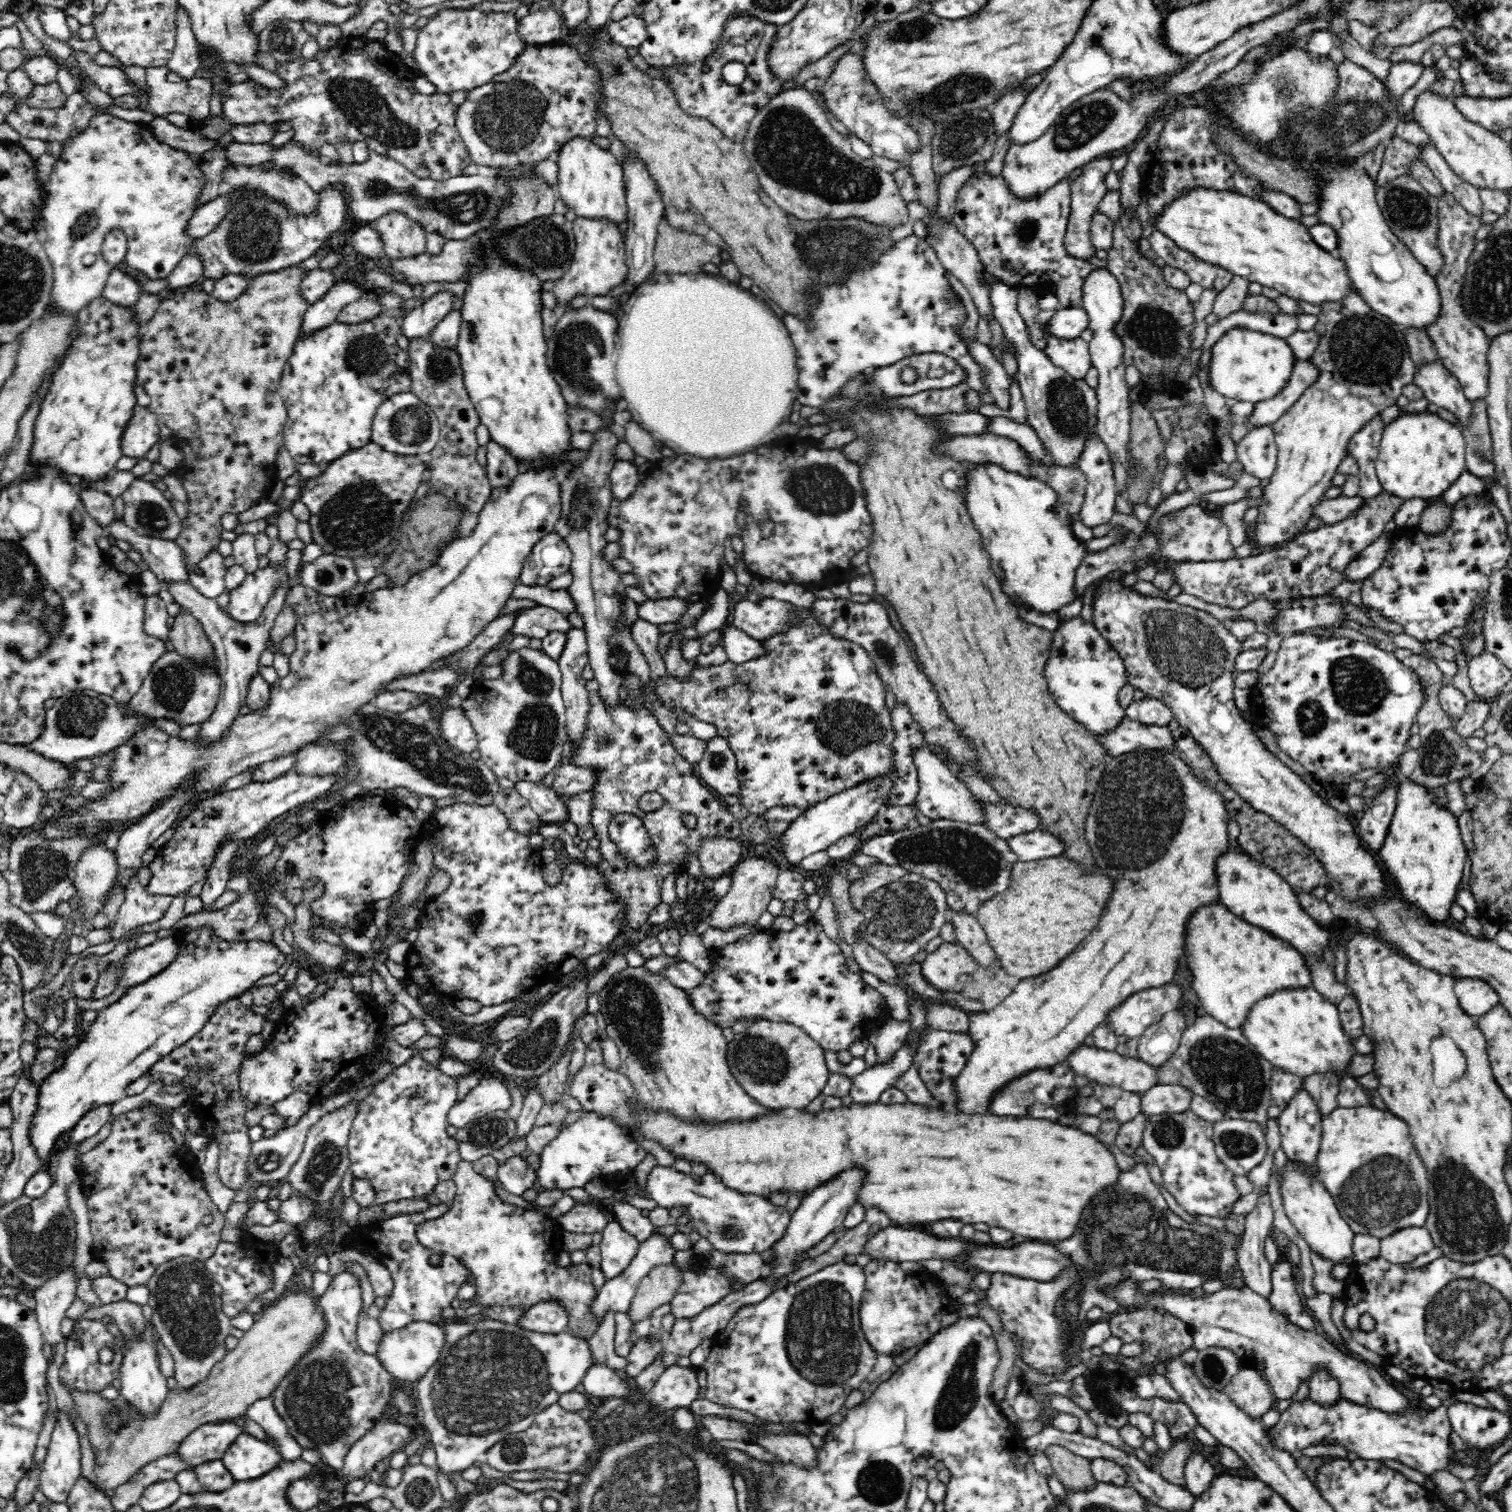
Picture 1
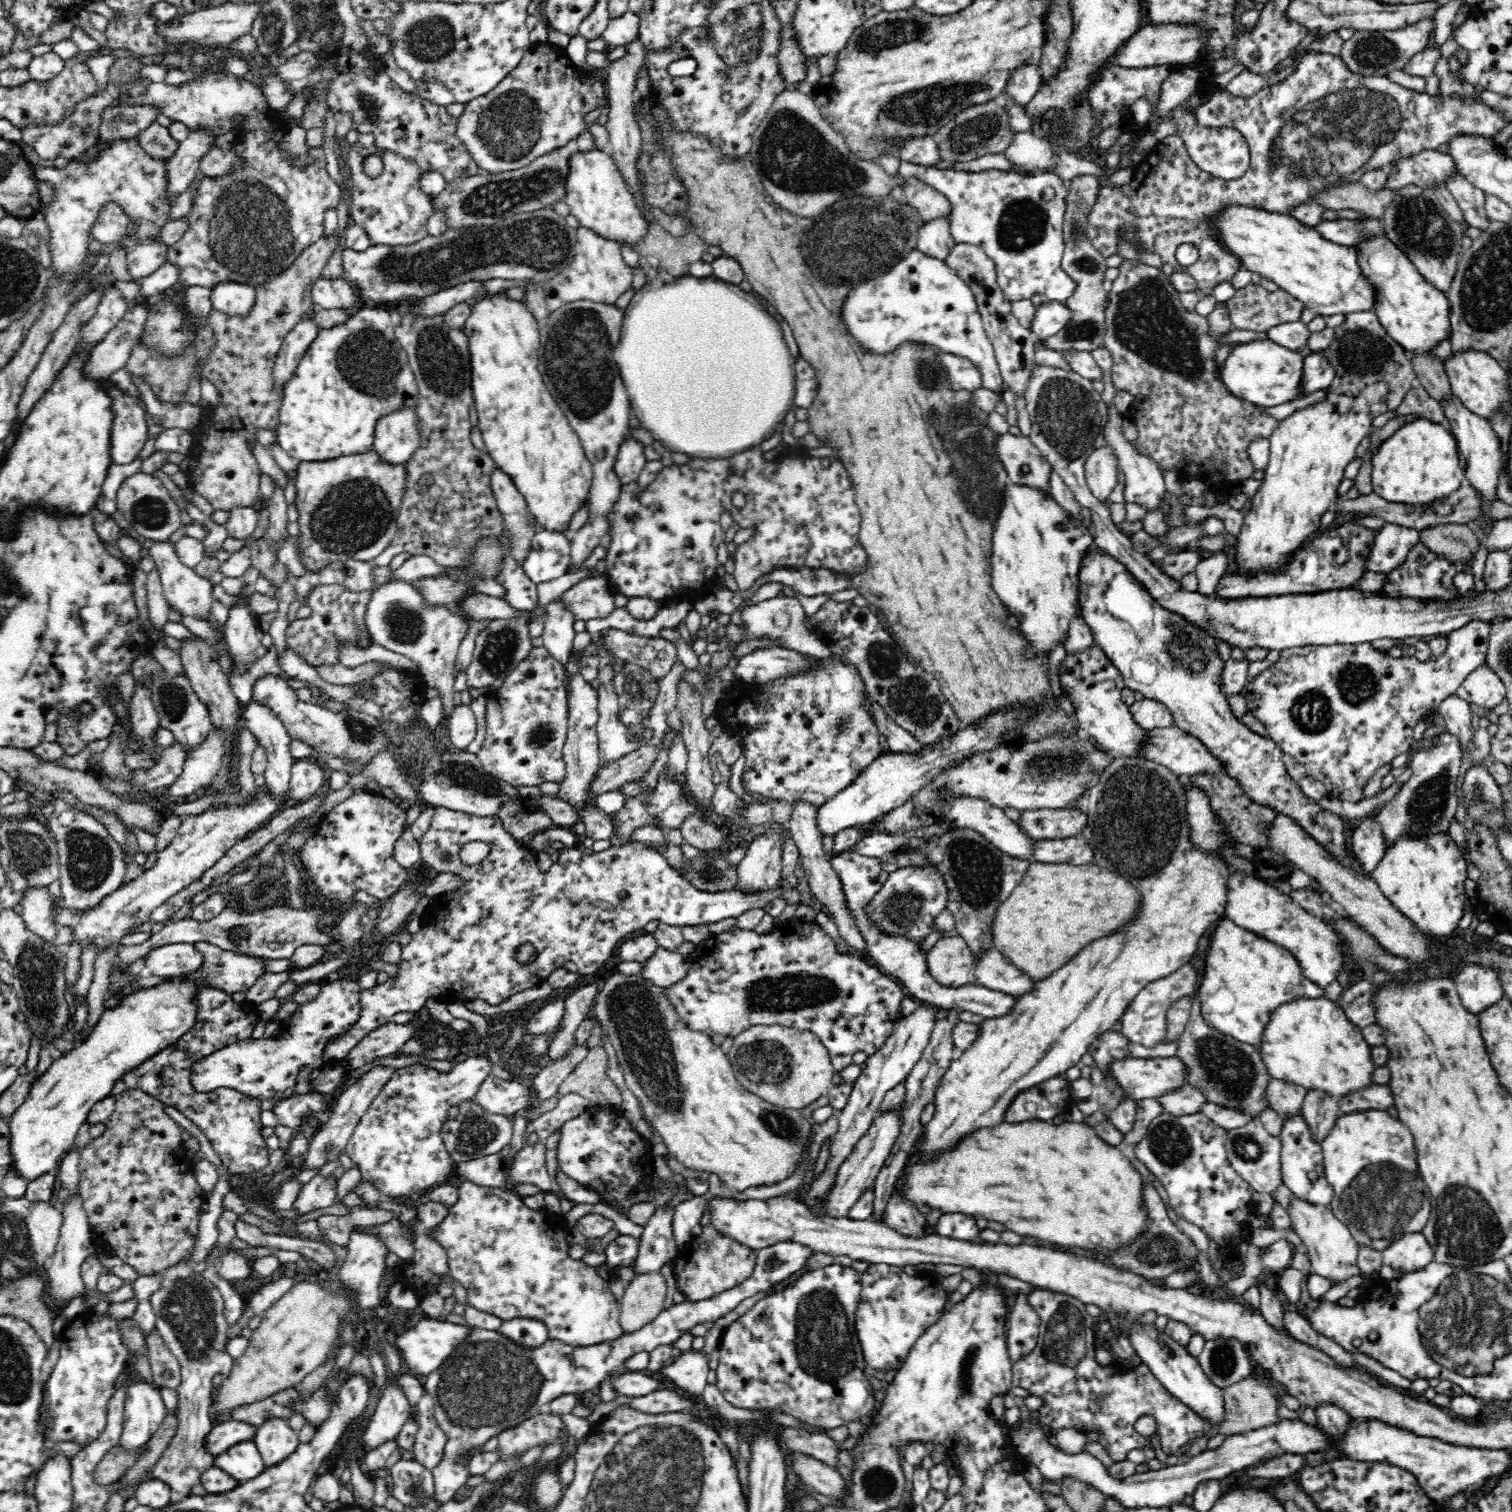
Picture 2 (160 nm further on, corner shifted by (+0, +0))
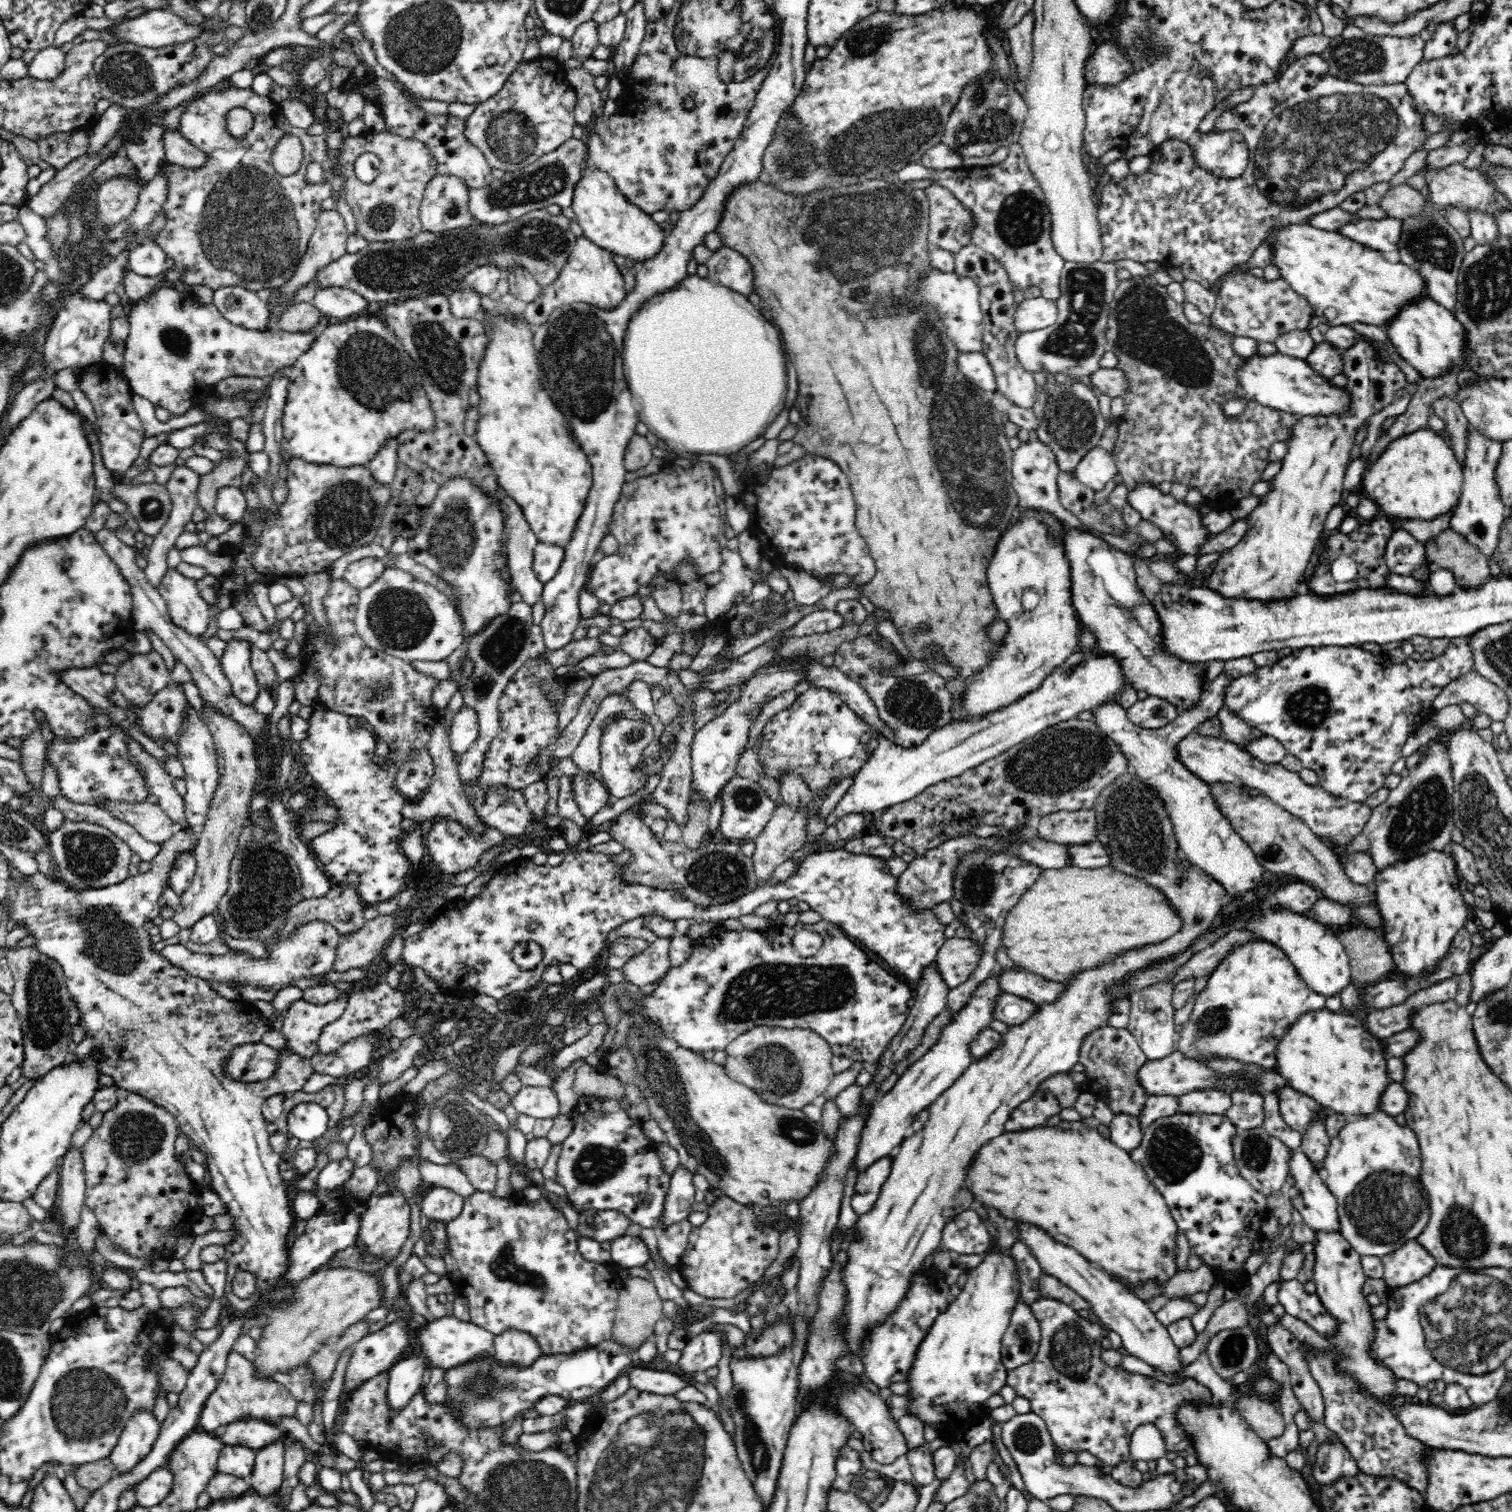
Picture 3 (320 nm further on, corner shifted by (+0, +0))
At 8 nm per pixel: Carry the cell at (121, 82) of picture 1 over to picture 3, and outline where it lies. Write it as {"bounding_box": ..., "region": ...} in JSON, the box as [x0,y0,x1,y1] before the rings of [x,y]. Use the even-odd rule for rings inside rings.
{"bounding_box":[156,84,333,291],"region":[[[228,84],[228,88],[224,88],[224,90],[216,90],[216,88],[214,88],[214,90],[204,92],[204,94],[198,96],[198,98],[194,98],[192,102],[188,102],[188,104],[184,106],[184,110],[182,110],[182,116],[180,116],[179,131],[182,136],[186,137],[192,144],[196,145],[198,149],[204,149],[204,151],[208,153],[208,162],[206,162],[202,168],[170,167],[170,164],[168,164],[167,169],[162,169],[162,171],[166,173],[168,185],[170,185],[168,200],[166,200],[164,209],[162,210],[162,212],[167,213],[168,220],[166,220],[166,224],[164,224],[161,230],[158,231],[160,236],[158,236],[158,242],[156,242],[156,244],[165,252],[165,256],[172,260],[172,268],[167,269],[165,272],[165,280],[170,282],[182,282],[184,285],[201,285],[204,288],[214,291],[224,285],[234,285],[253,291],[262,290],[262,288],[272,290],[279,287],[292,276],[293,270],[300,262],[302,255],[306,252],[310,238],[312,234],[314,234],[314,230],[316,230],[318,218],[320,218],[321,213],[323,212],[321,204],[326,198],[330,198],[330,195],[332,195],[333,192],[332,185],[330,185],[330,181],[333,178],[331,170],[332,163],[328,157],[328,148],[325,137],[323,135],[312,136],[307,133],[307,129],[295,128],[292,130],[292,126],[290,126],[285,119],[281,103],[274,102],[268,95],[260,96],[260,94],[252,91],[251,87],[238,88],[230,84]],[[233,108],[245,108],[246,110],[249,110],[253,116],[252,128],[250,128],[248,132],[245,132],[241,137],[234,137],[234,135],[228,131],[228,125],[226,125],[228,113]],[[288,132],[290,132],[292,136],[300,139],[303,146],[303,157],[298,170],[296,170],[294,174],[291,174],[290,176],[282,176],[276,171],[276,167],[274,167],[274,163],[272,163],[272,152],[276,150],[277,141],[282,140],[282,137]],[[310,162],[318,162],[321,164],[323,168],[322,182],[310,184],[310,182],[306,180],[306,172],[308,172],[306,168],[308,168]]]}

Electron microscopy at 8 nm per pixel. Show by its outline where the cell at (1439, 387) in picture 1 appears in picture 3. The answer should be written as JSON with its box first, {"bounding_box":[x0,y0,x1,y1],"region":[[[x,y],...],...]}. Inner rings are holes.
{"bounding_box":[1450,423,1508,566],"region":[[[1469,423],[1468,434],[1466,434],[1466,452],[1461,464],[1463,466],[1463,488],[1456,510],[1454,510],[1454,518],[1450,520],[1450,527],[1474,544],[1492,566],[1492,560],[1499,552],[1500,530],[1506,522],[1508,507],[1502,501],[1497,482],[1498,462],[1502,454],[1502,442],[1487,438],[1483,432],[1479,432]]]}

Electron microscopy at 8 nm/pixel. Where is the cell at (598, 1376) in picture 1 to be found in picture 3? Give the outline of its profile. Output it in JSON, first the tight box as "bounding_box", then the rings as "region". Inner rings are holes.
{"bounding_box":[626,1365,693,1396],"region":[[[635,1365],[626,1371],[630,1388],[661,1396],[674,1395],[686,1386],[693,1386],[690,1378],[678,1376],[670,1371],[648,1369]]]}

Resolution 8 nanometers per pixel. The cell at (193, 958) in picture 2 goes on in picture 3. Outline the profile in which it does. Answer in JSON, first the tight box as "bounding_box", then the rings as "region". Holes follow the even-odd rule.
{"bounding_box":[161,921,343,990],"region":[[[315,921],[299,929],[291,938],[284,943],[276,943],[268,946],[268,958],[254,958],[252,954],[244,952],[232,952],[224,956],[212,956],[210,954],[200,954],[192,952],[182,944],[167,945],[161,951],[161,956],[172,969],[184,971],[192,977],[204,980],[216,980],[219,982],[236,982],[236,984],[248,984],[248,986],[258,986],[263,990],[281,990],[292,986],[295,980],[300,978],[310,978],[324,976],[333,971],[337,958],[338,944],[343,935],[330,923],[325,921]]]}

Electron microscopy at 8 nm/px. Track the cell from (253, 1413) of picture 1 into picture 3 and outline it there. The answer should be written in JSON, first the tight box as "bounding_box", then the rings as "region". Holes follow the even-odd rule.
{"bounding_box":[248,1438,289,1495],"region":[[[280,1438],[256,1451],[254,1472],[248,1481],[250,1486],[258,1489],[260,1495],[267,1495],[280,1487],[284,1470],[284,1453],[289,1444],[289,1439]]]}

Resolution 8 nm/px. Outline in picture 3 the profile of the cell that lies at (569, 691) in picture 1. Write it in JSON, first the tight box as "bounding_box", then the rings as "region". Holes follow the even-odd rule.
{"bounding_box":[570,770,610,821],"region":[[[579,770],[578,774],[573,774],[570,779],[572,798],[580,814],[587,821],[602,808],[608,806],[610,800],[608,788],[598,775]]]}

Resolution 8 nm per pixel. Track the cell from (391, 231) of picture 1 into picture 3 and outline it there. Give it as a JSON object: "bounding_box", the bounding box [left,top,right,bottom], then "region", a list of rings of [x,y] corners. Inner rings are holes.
{"bounding_box":[338,129,437,242],"region":[[[383,129],[378,133],[367,131],[360,136],[348,136],[340,152],[338,164],[344,179],[344,198],[356,218],[360,236],[369,242],[402,242],[423,231],[421,204],[428,182],[436,177],[437,164],[421,142],[392,136]],[[363,152],[372,152],[382,159],[380,176],[370,184],[358,180],[353,169],[354,161]]]}

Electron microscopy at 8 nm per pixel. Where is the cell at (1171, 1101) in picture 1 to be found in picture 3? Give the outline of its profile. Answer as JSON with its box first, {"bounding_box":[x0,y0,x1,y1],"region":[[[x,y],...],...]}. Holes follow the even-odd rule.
{"bounding_box":[1177,1089,1231,1114],"region":[[[1218,1089],[1188,1091],[1177,1097],[1177,1109],[1182,1114],[1219,1114],[1231,1105],[1231,1095]]]}

